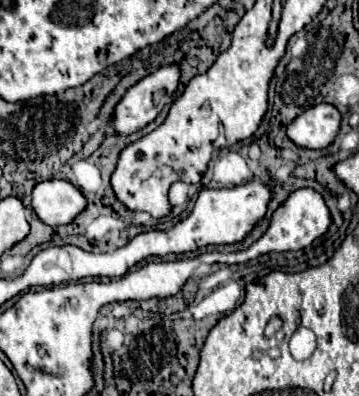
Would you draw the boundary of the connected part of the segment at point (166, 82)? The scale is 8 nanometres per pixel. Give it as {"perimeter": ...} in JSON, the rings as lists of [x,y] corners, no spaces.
{"perimeter":[[[173,64],[173,66],[167,66],[167,68],[159,68],[157,72],[145,76],[143,80],[139,80],[137,84],[133,84],[125,96],[115,104],[113,108],[113,114],[111,114],[111,128],[113,128],[113,134],[121,134],[121,136],[127,136],[127,134],[133,134],[137,130],[141,130],[143,126],[147,126],[149,122],[155,120],[155,116],[161,112],[161,108],[171,100],[175,88],[179,84],[179,66]]]}

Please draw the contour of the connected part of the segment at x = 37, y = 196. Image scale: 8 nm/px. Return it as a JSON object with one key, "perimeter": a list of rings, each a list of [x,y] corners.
{"perimeter":[[[45,180],[31,192],[33,212],[49,226],[69,224],[85,206],[85,196],[67,180]]]}

